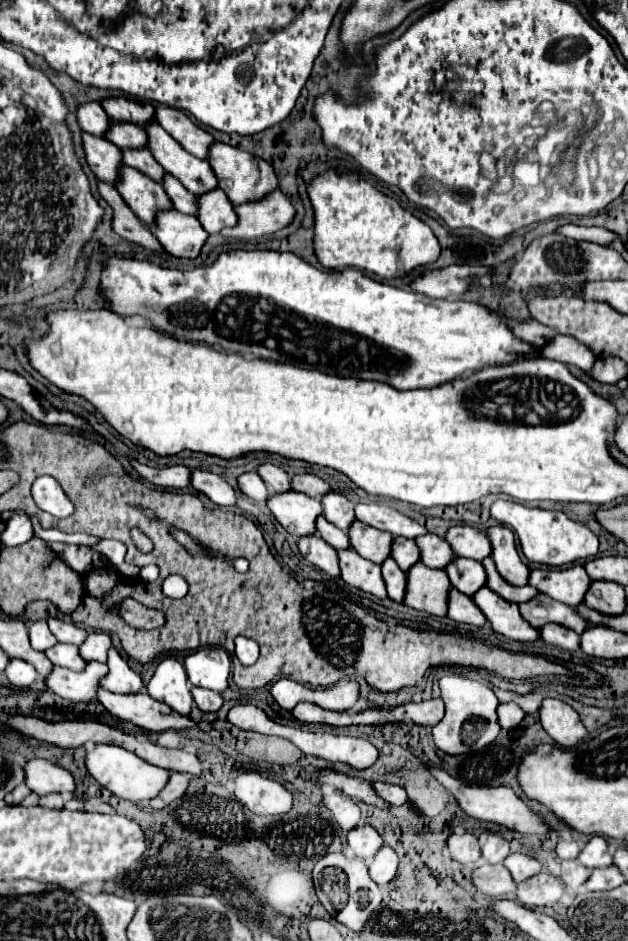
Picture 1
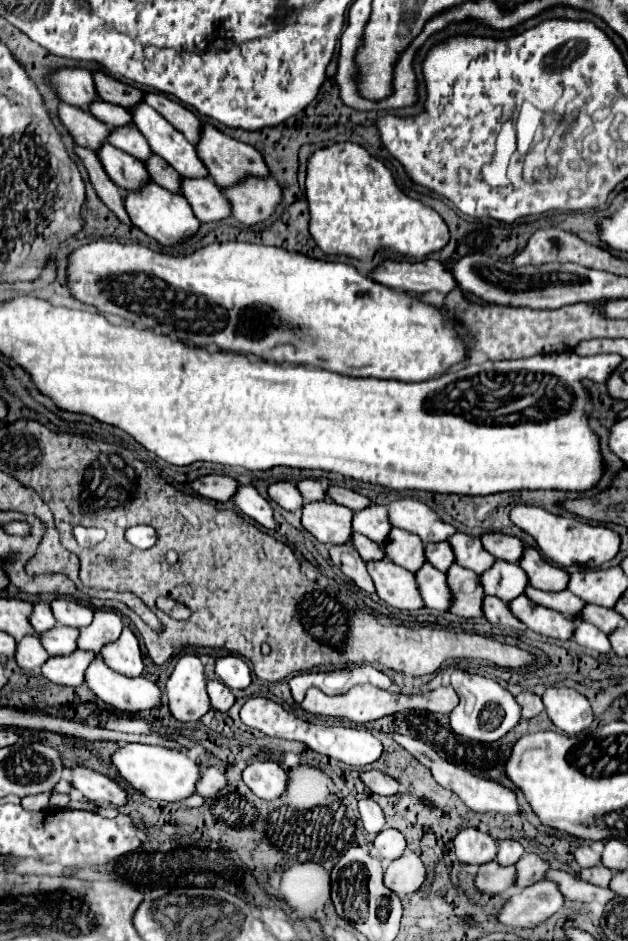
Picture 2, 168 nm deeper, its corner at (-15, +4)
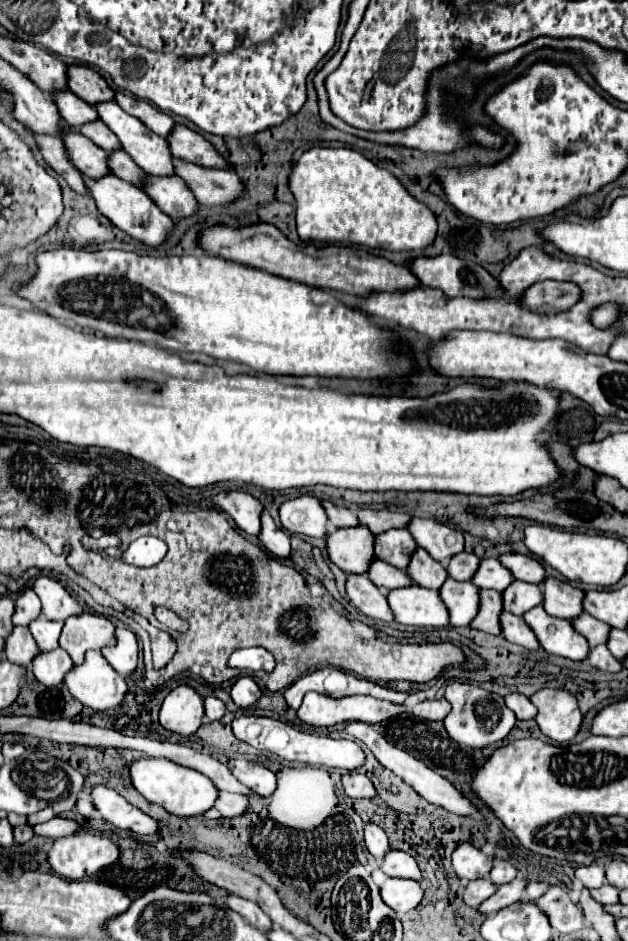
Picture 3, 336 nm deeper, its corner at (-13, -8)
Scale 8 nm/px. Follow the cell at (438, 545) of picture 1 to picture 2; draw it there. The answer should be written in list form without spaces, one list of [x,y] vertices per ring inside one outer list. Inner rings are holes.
[[[456,532],[454,536],[448,538],[448,542],[452,544],[452,550],[456,554],[456,564],[470,568],[476,574],[486,572],[496,562],[496,558],[484,550],[480,538]]]

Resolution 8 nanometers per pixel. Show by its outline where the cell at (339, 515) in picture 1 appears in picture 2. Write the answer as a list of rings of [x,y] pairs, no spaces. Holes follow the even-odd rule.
[[[372,504],[370,508],[354,512],[352,526],[354,526],[354,532],[368,536],[376,544],[384,544],[392,530],[392,524],[388,520],[388,508],[380,504]]]

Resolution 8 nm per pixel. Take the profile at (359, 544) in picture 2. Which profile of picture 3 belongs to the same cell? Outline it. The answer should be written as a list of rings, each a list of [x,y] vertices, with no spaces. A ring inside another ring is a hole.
[[[378,558],[370,560],[370,568],[368,568],[368,578],[378,586],[378,588],[402,588],[406,584],[410,584],[410,578],[406,576],[404,570],[394,568],[392,564],[386,564]]]

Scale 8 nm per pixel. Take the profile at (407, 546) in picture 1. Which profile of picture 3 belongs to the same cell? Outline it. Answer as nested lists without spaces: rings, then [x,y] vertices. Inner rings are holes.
[[[460,552],[448,560],[446,572],[450,578],[454,578],[458,582],[466,582],[466,580],[470,580],[470,576],[474,576],[474,568],[478,568],[478,562],[480,562],[478,556],[468,554],[468,552]]]

